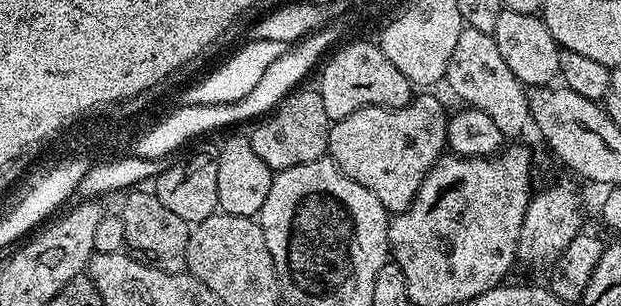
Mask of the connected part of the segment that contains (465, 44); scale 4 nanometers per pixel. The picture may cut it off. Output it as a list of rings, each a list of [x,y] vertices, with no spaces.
[[[462,28],[455,51],[451,51],[451,63],[447,63],[444,84],[457,97],[462,97],[464,104],[470,109],[483,111],[499,127],[502,138],[517,139],[525,128],[530,128],[529,97],[526,86],[515,79],[511,67],[507,67],[499,47],[495,47],[495,39],[491,33]]]

